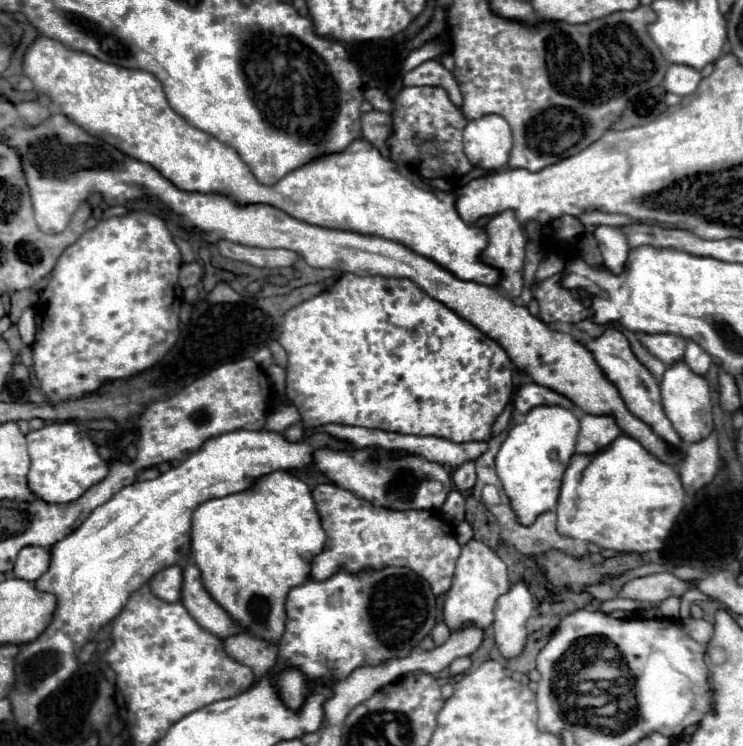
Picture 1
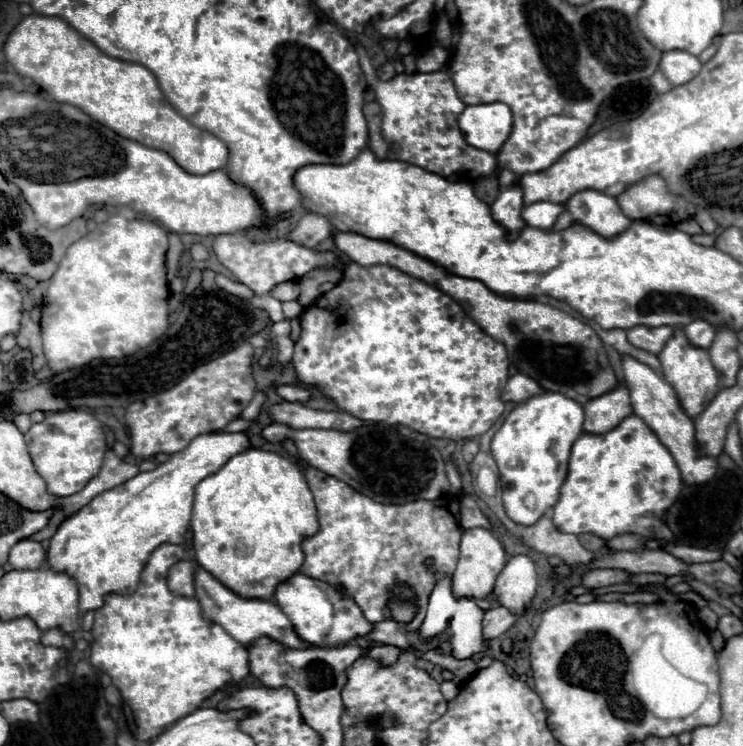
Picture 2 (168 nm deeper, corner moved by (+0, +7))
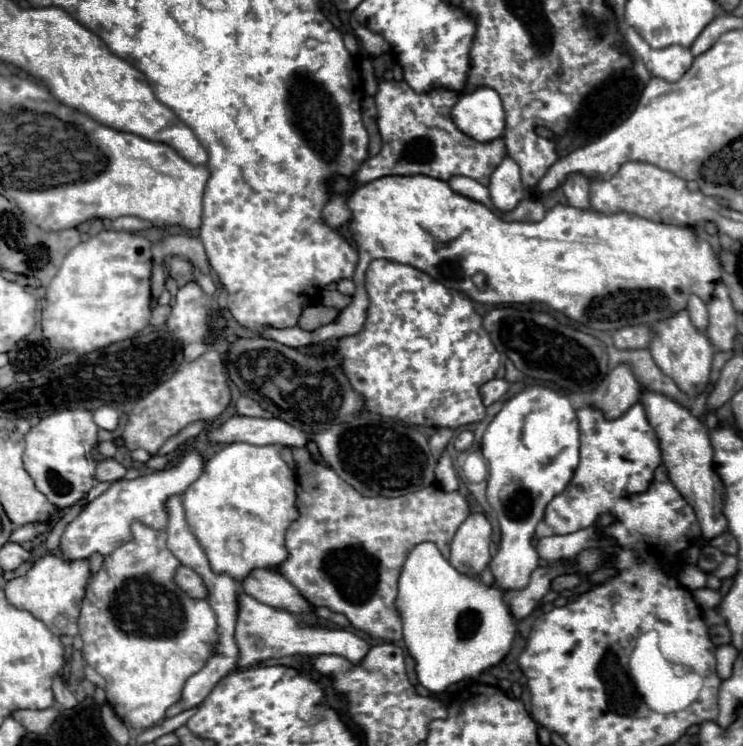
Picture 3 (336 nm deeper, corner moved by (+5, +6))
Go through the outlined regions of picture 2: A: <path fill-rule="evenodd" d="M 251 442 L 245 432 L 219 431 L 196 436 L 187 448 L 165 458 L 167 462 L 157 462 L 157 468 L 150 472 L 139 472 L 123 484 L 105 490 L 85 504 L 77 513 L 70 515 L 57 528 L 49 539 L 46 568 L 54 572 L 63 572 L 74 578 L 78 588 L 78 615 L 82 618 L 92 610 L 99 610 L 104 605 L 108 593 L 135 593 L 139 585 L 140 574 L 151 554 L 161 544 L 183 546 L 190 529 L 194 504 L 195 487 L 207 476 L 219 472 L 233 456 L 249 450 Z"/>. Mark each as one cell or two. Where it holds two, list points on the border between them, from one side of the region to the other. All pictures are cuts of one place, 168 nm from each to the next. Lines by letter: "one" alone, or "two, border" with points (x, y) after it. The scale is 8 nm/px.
A: one

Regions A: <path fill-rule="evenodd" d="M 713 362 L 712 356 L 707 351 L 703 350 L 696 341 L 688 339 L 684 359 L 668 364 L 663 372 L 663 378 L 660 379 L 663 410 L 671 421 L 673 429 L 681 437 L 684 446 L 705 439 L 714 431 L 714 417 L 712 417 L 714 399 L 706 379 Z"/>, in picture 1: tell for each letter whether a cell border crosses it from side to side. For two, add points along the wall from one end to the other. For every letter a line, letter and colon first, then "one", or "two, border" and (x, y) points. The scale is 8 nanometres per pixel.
A: two, border (685, 359), (695, 371), (705, 376)

